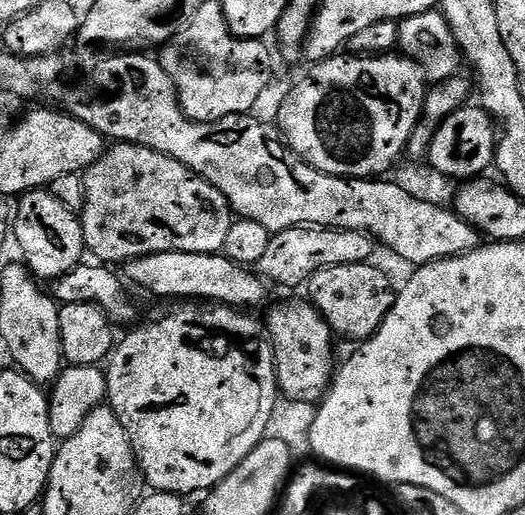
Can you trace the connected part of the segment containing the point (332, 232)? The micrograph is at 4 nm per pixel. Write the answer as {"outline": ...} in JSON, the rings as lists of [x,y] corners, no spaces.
{"outline":[[[305,226],[275,233],[266,246],[266,254],[254,265],[255,271],[269,285],[281,284],[284,288],[307,285],[308,279],[318,270],[343,264],[363,264],[373,259],[377,241],[367,232],[344,232],[341,228],[314,228]]]}

